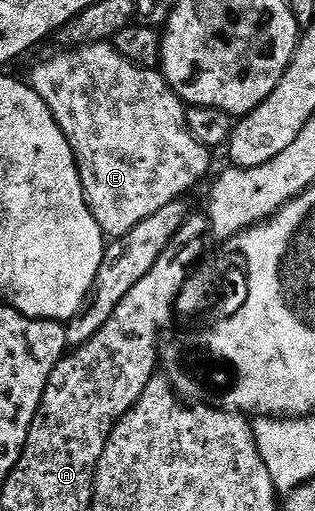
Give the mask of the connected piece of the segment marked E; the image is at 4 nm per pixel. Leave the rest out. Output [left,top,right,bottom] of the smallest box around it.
[28,42,211,239]

